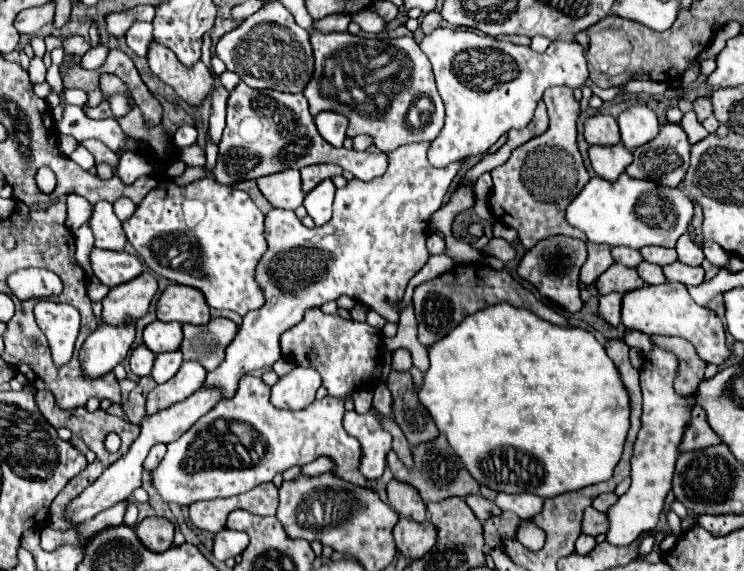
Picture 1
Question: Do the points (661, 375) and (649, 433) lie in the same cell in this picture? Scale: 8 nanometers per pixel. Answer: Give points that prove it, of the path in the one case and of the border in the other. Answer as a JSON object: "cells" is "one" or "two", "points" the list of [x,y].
{"cells":"one","points":[[661,404]]}

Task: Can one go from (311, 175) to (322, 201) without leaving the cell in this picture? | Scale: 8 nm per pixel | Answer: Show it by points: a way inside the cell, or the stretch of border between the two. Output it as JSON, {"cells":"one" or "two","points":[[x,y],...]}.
{"cells":"two","points":[[305,195],[308,195],[312,190],[314,190],[314,188],[316,188],[316,186],[319,186],[320,182],[323,182],[328,178],[332,179]]}

